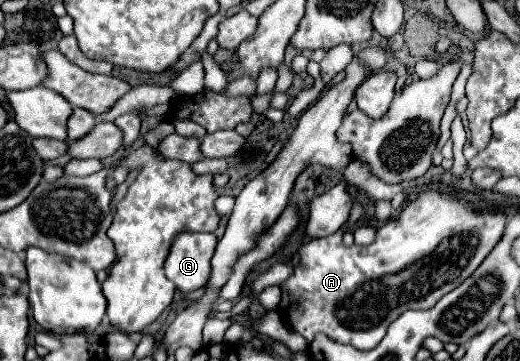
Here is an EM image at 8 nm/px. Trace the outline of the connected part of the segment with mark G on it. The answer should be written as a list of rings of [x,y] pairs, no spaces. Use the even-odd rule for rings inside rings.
[[[180,232],[174,238],[164,272],[180,292],[192,292],[208,282],[216,242],[216,236],[210,232]]]

